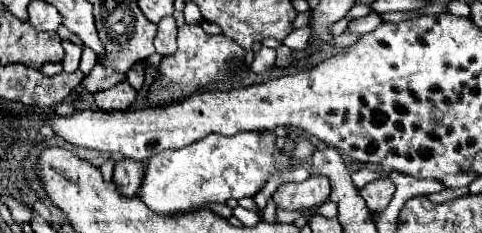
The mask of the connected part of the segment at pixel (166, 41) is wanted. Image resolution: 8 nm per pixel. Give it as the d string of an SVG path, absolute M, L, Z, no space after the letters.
M172 16L162 18L162 22L158 24L158 34L156 34L156 52L162 56L174 54L176 52L176 22Z

